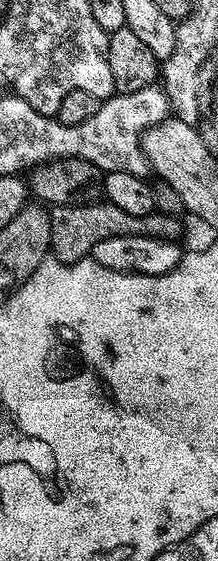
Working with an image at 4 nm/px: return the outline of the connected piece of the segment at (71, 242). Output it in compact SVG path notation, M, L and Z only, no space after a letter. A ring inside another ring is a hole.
M100 200L90 202L88 206L52 206L49 210L51 220L51 244L50 253L54 261L73 263L80 262L88 257L91 249L101 240L109 240L113 236L149 236L150 238L178 239L182 232L182 221L173 215L160 212L149 216L133 216L130 212L124 212L117 208L117 204Z

